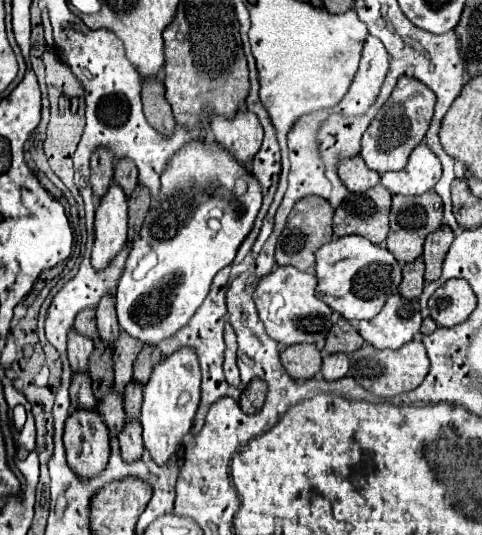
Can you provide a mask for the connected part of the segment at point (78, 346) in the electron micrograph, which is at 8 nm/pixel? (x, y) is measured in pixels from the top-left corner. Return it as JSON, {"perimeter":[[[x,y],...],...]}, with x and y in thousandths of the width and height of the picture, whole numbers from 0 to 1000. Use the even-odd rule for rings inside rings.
{"perimeter":[[[158,617],[145,621],[141,632],[141,673],[145,673],[145,688],[149,695],[183,695],[183,669],[195,654],[191,636],[183,636],[178,628],[166,628]]]}

